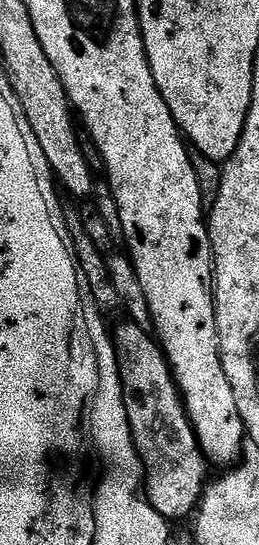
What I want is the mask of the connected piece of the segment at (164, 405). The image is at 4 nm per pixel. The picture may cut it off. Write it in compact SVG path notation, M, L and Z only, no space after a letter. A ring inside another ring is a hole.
M125 319L125 324L114 328L114 343L116 346L116 361L120 367L120 381L124 391L126 402L126 414L130 422L132 437L136 443L136 449L144 463L144 486L146 499L162 518L169 522L184 520L193 515L200 507L200 498L204 495L206 485L209 483L209 461L200 449L200 443L196 437L196 430L192 420L188 416L188 410L184 407L184 398L180 394L180 388L172 377L172 368L168 364L168 357L164 355L163 348L154 339L153 333L136 325L133 320Z

